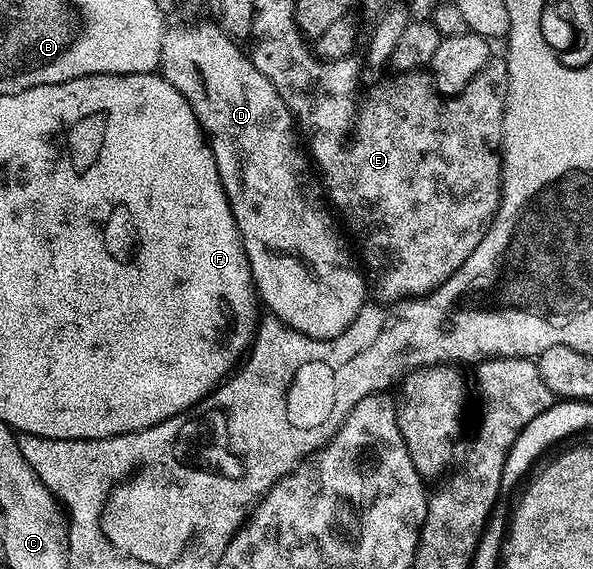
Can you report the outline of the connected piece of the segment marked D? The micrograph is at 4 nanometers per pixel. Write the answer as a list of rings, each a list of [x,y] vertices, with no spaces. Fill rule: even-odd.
[[[216,25],[201,27],[195,31],[170,30],[168,34],[166,34],[165,44],[162,47],[161,67],[163,70],[163,77],[167,82],[173,85],[175,89],[183,95],[186,102],[189,103],[195,117],[201,122],[202,131],[205,132],[208,138],[209,147],[213,150],[213,156],[215,157],[215,165],[219,169],[219,177],[221,178],[221,184],[225,190],[225,196],[231,205],[231,213],[235,217],[235,225],[241,234],[243,249],[247,253],[247,261],[251,265],[253,285],[257,288],[260,302],[264,304],[264,306],[266,303],[266,305],[273,310],[270,312],[272,312],[276,318],[282,319],[291,329],[295,329],[299,333],[303,333],[312,339],[334,339],[335,337],[339,337],[339,333],[346,331],[351,325],[351,321],[355,321],[355,317],[361,312],[362,307],[365,306],[367,302],[367,296],[365,296],[365,287],[367,291],[367,279],[363,274],[362,268],[358,266],[358,264],[358,268],[353,264],[353,259],[349,256],[348,249],[345,248],[346,236],[344,234],[341,236],[340,233],[337,232],[338,220],[335,218],[334,212],[331,210],[330,204],[323,194],[322,184],[319,182],[318,176],[311,166],[310,156],[307,154],[302,140],[301,143],[297,140],[299,131],[295,126],[295,120],[292,113],[287,109],[283,97],[279,97],[275,85],[271,85],[271,81],[267,81],[267,77],[263,77],[263,73],[259,73],[259,69],[255,69],[252,58],[250,58],[246,52],[244,55],[237,47],[240,46]]]

